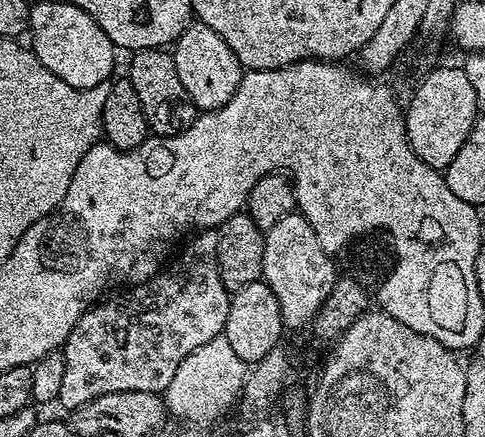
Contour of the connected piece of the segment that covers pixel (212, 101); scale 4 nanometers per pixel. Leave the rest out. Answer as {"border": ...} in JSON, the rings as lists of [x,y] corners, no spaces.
{"border":[[[193,21],[182,33],[182,37],[176,39],[170,54],[174,69],[178,69],[178,81],[182,81],[185,96],[190,103],[192,99],[194,106],[200,107],[196,109],[201,112],[213,111],[234,97],[234,89],[238,89],[240,84],[242,68],[230,45],[226,45],[226,41],[222,41],[214,29],[202,22]]]}

